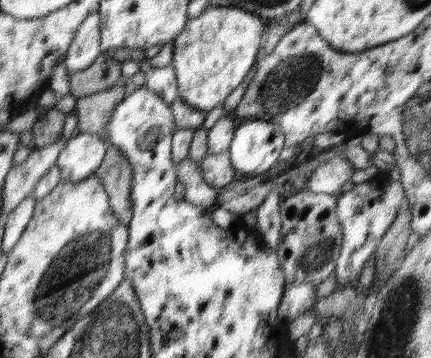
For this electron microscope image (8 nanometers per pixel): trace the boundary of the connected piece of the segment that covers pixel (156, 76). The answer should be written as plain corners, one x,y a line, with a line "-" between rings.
147,59
141,60
138,64
140,69
145,72
146,89
159,94
165,104
170,107
178,97
177,81
172,64
165,67
151,67

